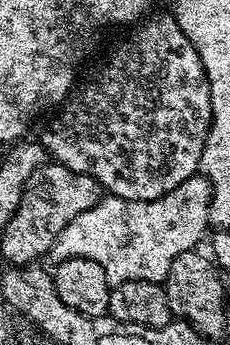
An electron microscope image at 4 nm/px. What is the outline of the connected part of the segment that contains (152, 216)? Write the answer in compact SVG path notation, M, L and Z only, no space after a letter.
M201 175L188 178L184 183L180 183L180 187L156 200L138 201L113 195L103 196L96 207L78 215L61 232L50 252L50 257L56 263L69 258L90 258L104 266L105 275L108 276L111 286L132 281L163 284L173 260L181 254L191 252L197 246L195 244L201 239L206 227L209 228L211 199L210 183Z

